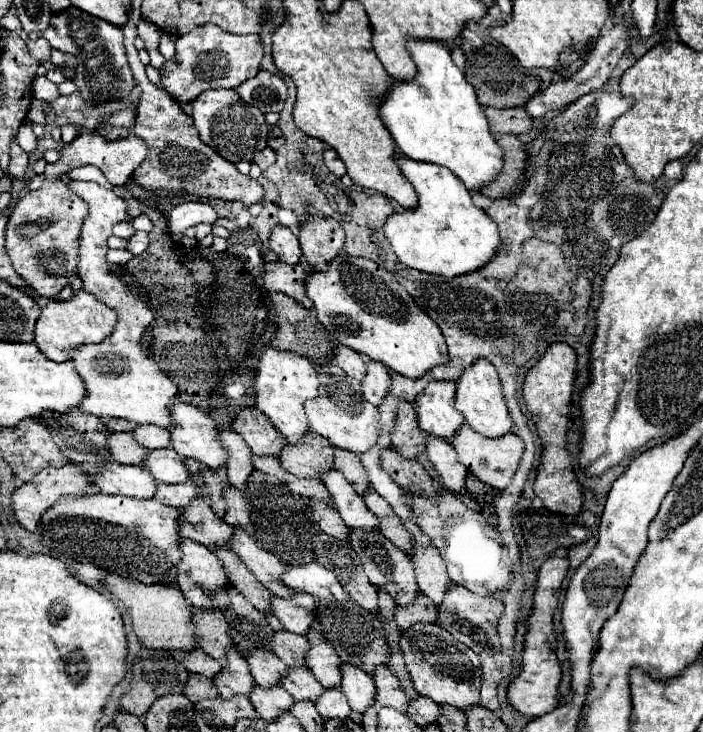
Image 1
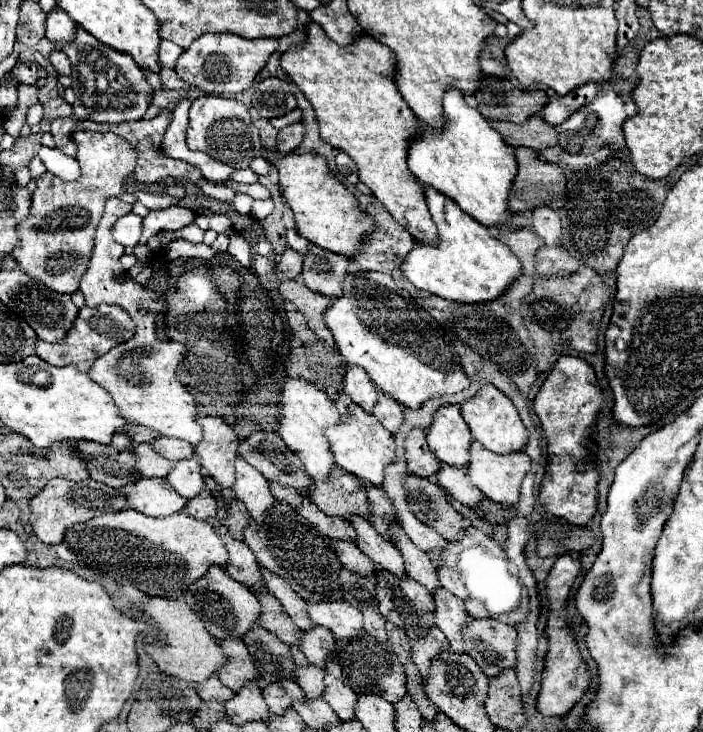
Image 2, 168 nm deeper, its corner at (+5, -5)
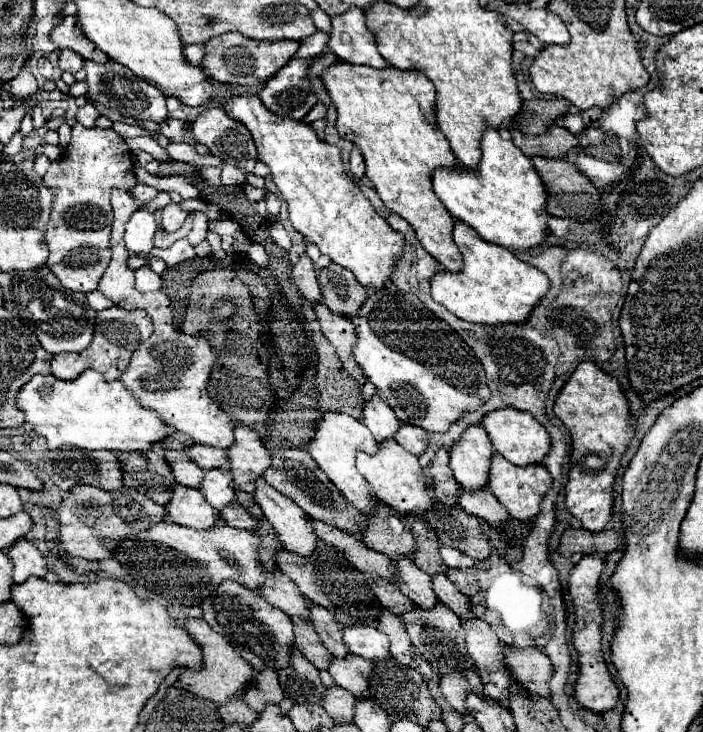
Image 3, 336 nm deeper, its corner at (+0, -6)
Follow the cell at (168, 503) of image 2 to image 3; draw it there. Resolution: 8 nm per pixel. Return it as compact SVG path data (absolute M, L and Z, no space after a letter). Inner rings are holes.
M177 485L169 505L169 521L177 525L187 525L193 529L209 529L219 521L219 511L207 503L207 499L191 487Z

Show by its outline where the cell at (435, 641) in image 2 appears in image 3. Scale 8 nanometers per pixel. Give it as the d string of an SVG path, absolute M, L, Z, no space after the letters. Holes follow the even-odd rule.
M471 673L471 675L443 675L441 677L441 693L445 695L447 703L453 709L457 709L457 713L461 713L461 715L469 715L467 705L465 705L465 699L469 693L485 697L483 683L475 673Z

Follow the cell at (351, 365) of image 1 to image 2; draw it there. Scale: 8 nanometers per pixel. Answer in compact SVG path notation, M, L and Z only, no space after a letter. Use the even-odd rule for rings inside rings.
M350 366L344 382L342 382L344 394L348 394L356 404L360 404L366 412L372 412L372 406L376 402L376 388L372 386L372 380L360 366Z

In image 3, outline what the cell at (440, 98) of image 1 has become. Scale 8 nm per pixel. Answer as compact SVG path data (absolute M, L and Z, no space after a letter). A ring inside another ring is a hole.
M487 129L481 139L483 159L477 171L465 167L437 169L433 175L435 195L447 211L461 223L473 227L483 241L505 249L523 251L545 243L549 233L547 189L537 175L531 159L523 155L511 139L501 139L495 129Z

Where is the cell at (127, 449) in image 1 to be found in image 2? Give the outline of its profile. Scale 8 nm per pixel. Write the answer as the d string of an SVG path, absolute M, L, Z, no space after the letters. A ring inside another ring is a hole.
M136 444L134 446L134 456L136 456L136 470L142 476L158 476L164 478L168 470L172 468L170 460L162 458L152 450L150 444Z

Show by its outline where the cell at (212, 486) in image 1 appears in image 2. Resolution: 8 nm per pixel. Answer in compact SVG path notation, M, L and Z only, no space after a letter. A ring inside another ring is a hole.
M230 498L228 500L228 516L226 516L226 528L230 532L232 538L240 538L242 534L242 528L250 522L250 514L248 510L244 508L244 504L236 498Z

